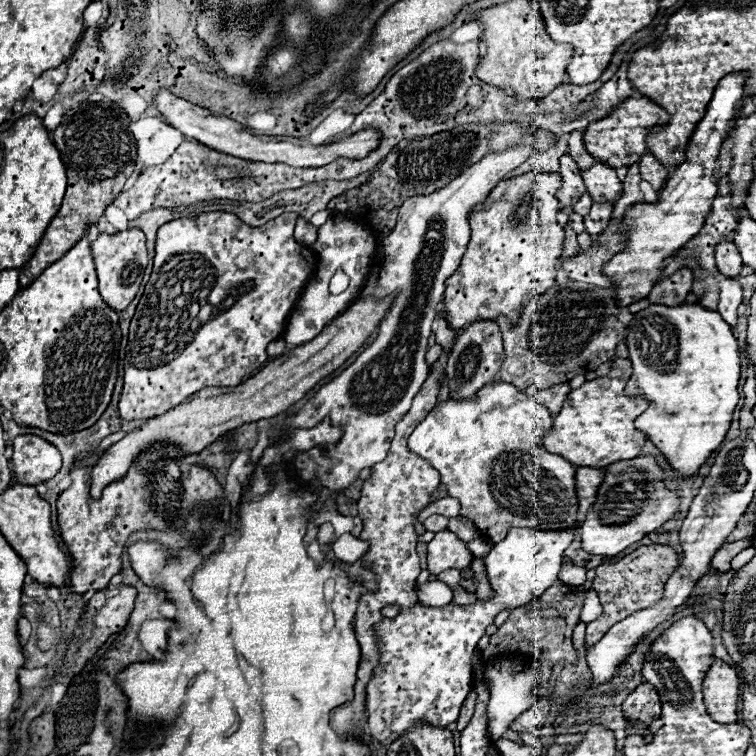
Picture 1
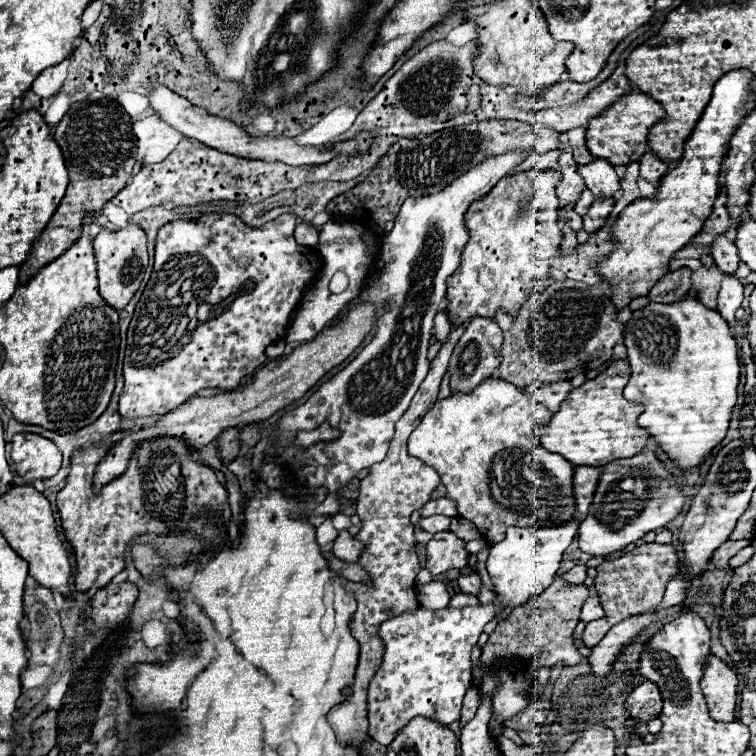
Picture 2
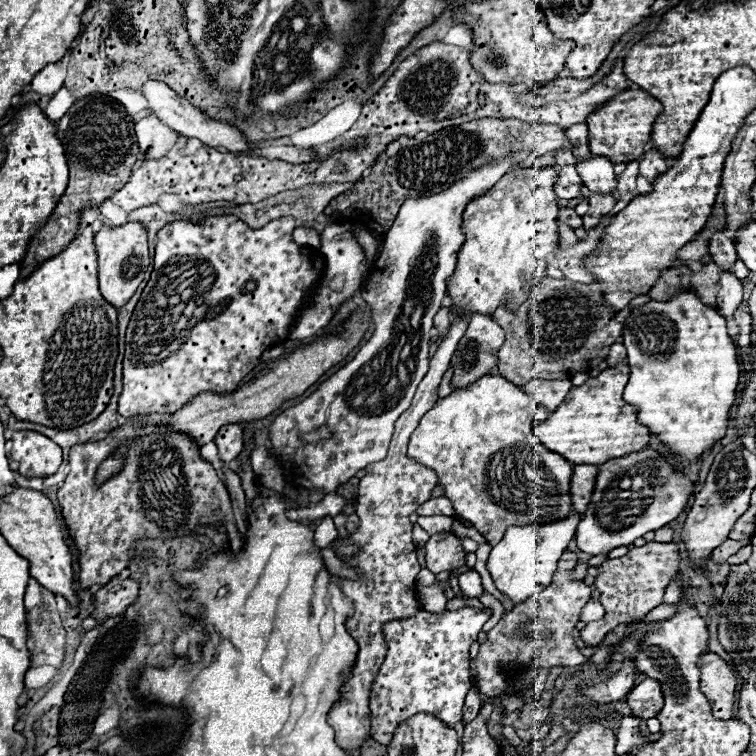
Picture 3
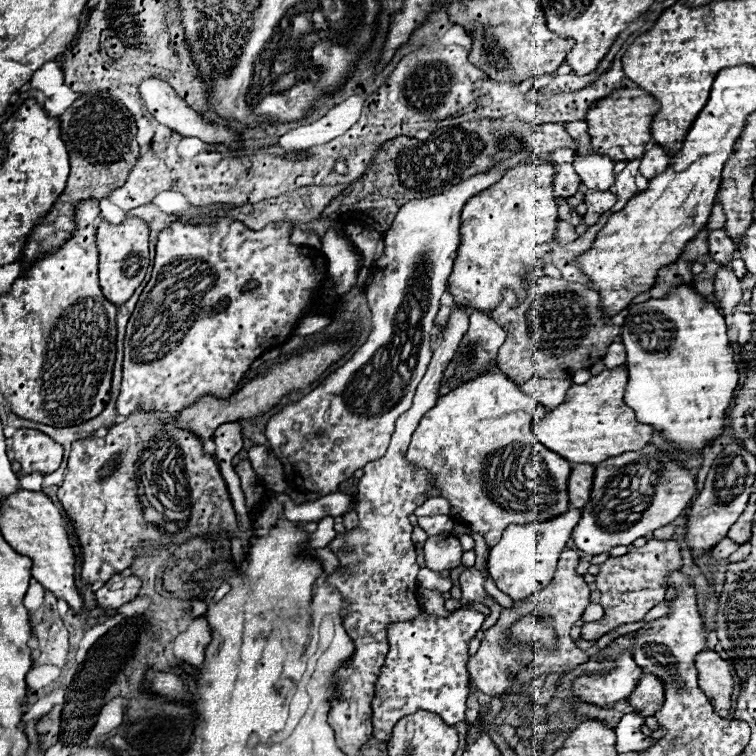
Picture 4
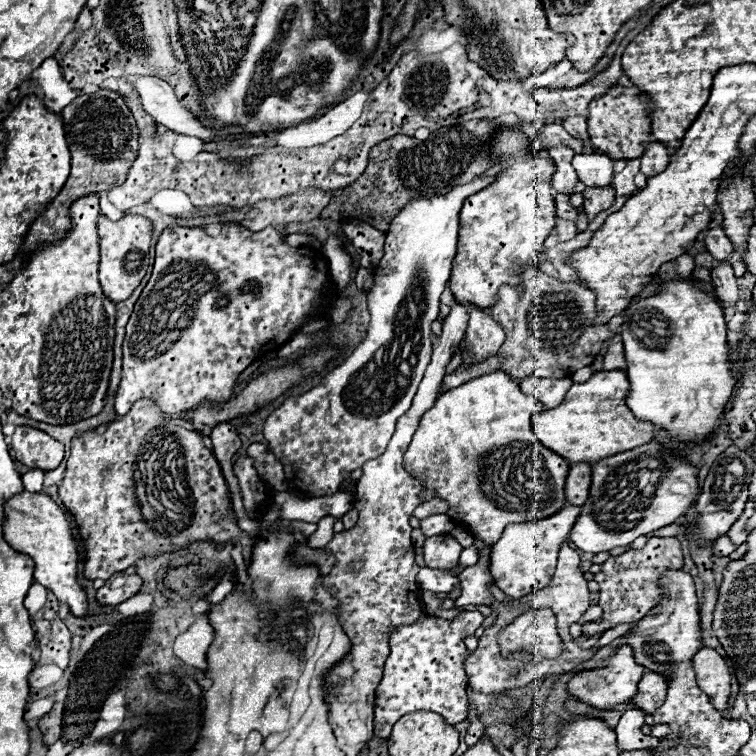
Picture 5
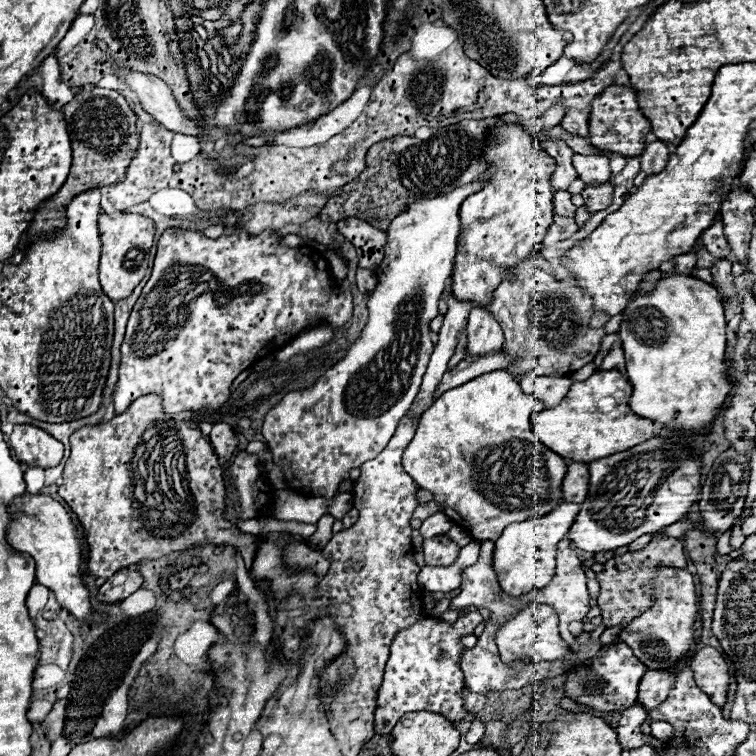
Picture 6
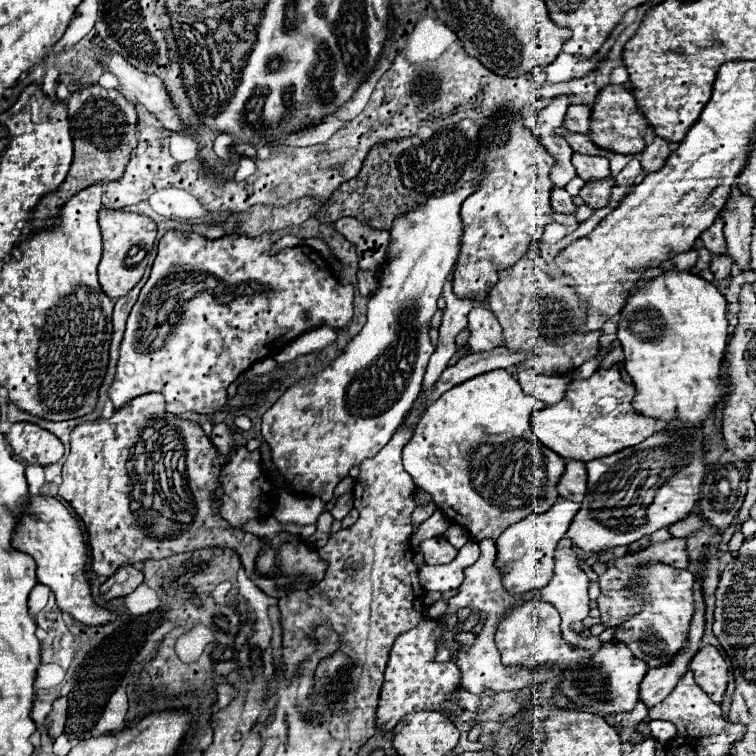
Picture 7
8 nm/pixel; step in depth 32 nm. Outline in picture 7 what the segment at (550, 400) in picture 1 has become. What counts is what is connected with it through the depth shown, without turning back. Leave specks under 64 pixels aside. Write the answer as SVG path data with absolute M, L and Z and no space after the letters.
M518 368L516 378L526 394L536 396L546 406L560 402L568 386L568 380L564 380L562 376L544 376L544 374L536 374L530 368Z

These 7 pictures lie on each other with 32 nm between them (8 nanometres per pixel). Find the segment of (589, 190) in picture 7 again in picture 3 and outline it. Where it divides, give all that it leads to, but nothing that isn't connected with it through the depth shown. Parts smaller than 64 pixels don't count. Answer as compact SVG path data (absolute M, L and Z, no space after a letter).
M592 192L590 198L588 198L588 206L590 206L590 208L588 208L588 212L582 216L582 218L584 218L584 228L586 228L586 230L594 228L594 226L600 222L600 218L614 208L614 204L616 204L616 198L614 198L612 194Z

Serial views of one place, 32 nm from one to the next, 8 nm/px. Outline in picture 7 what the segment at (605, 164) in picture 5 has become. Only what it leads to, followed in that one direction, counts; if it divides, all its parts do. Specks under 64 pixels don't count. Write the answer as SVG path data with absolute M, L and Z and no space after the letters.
M574 152L572 164L576 166L578 176L584 178L586 182L610 176L610 164L608 164L608 158L604 156L588 156L588 154Z

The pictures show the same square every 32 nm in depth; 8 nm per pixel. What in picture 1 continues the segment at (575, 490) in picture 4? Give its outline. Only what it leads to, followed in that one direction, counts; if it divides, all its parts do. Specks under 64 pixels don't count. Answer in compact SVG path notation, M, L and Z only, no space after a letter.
M588 466L576 468L576 494L578 494L580 520L584 520L586 512L594 504L598 486L602 484L602 476L604 476L604 472L600 468L588 468Z

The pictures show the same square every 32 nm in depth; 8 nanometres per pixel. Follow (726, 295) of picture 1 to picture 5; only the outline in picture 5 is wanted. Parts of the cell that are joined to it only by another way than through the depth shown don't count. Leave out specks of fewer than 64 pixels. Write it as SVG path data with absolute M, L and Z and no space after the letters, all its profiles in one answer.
M720 262L716 268L712 268L712 284L716 288L716 296L720 304L728 310L734 306L734 302L740 298L740 290L736 284L736 276L732 272L730 262Z

